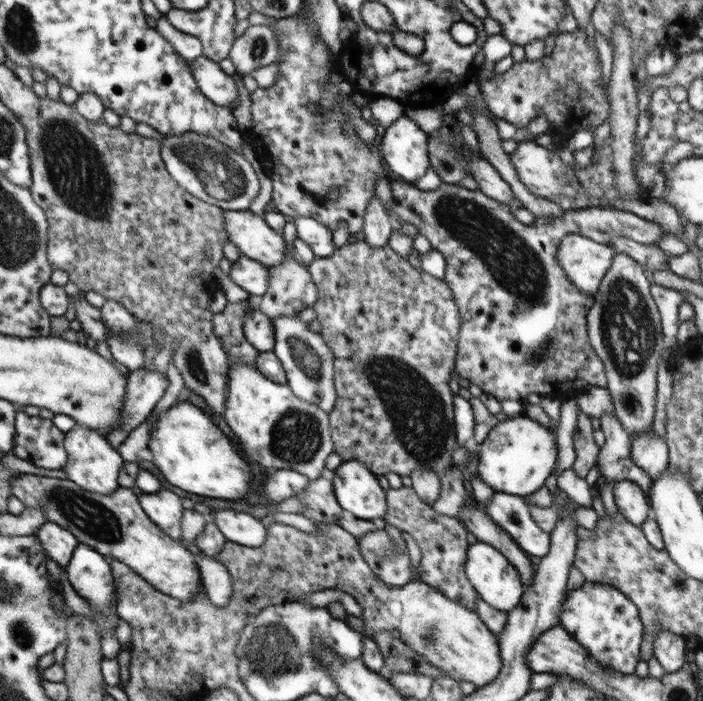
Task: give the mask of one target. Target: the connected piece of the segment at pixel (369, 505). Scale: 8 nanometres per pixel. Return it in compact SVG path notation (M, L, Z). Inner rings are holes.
M342 461L331 476L338 504L356 518L374 520L383 518L388 510L384 489L378 476L363 462Z

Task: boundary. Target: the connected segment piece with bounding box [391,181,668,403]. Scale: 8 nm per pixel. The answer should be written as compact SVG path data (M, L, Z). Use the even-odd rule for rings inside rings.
M392 181L391 191L394 197L391 209L403 222L415 224L419 234L429 240L431 248L441 252L447 260L443 281L452 291L462 320L455 377L468 379L498 402L512 400L524 403L530 394L550 397L552 393L565 393L577 388L583 390L589 385L606 387L602 360L590 346L587 334L587 316L594 304L594 296L578 290L562 270L557 260L559 242L567 234L582 234L594 242L601 240L610 245L611 238L619 234L640 244L658 245L668 232L666 229L630 211L604 207L566 210L563 216L554 220L536 218L532 224L522 224L507 204L486 196L479 189L470 190L444 182L434 190L425 191L414 184Z

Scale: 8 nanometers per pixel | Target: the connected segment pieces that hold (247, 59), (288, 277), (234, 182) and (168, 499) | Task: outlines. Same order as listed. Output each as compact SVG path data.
M250 25L239 37L235 38L229 52L238 74L251 74L257 68L279 61L278 44L268 25Z
M286 249L282 264L267 267L269 272L268 290L266 294L257 298L257 308L266 316L298 316L301 310L313 306L318 298L318 289L311 279L311 274L307 267L298 262L298 258Z
M196 132L181 136L164 135L158 142L166 170L192 196L226 211L250 211L252 202L260 192L260 181L252 165L239 151Z
M162 489L154 494L143 493L139 497L140 506L150 520L163 530L170 538L177 541L181 538L181 518L183 517L182 497Z

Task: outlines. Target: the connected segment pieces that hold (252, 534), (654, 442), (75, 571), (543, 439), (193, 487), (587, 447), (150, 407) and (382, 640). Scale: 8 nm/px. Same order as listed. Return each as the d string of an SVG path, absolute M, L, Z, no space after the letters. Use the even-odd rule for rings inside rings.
M234 509L216 511L210 519L216 523L228 541L249 547L258 547L265 543L268 531L260 519Z
M652 426L643 430L632 441L631 459L634 465L648 473L652 481L656 481L669 464L669 448L664 436L658 436Z
M79 543L73 552L72 558L65 569L68 575L68 580L73 586L73 589L77 592L78 596L87 600L90 604L91 611L94 613L96 624L99 626L99 630L103 633L102 649L104 658L117 658L122 646L118 642L118 639L113 633L118 616L113 614L112 609L109 609L110 604L114 598L115 580L111 571L111 566L107 558L89 546Z
M515 416L499 422L481 442L478 454L479 478L495 492L527 498L546 484L558 458L555 435L528 416Z
M186 400L168 408L151 424L147 448L162 476L171 485L186 492L236 500L246 498L252 490L252 468L232 446L232 440L212 422L212 418Z
M578 412L576 428L573 434L573 445L575 448L575 461L571 467L576 476L585 478L590 469L597 465L599 447L594 441L592 432L594 429L590 423L590 417L584 412Z
M140 368L129 372L121 423L106 434L113 447L119 450L129 432L147 419L166 394L169 384L168 376L156 371Z
M388 630L370 636L379 646L385 663L379 671L388 679L393 674L414 673L425 674L433 679L444 676L439 668L432 666L426 658L412 650L401 638L394 638Z

